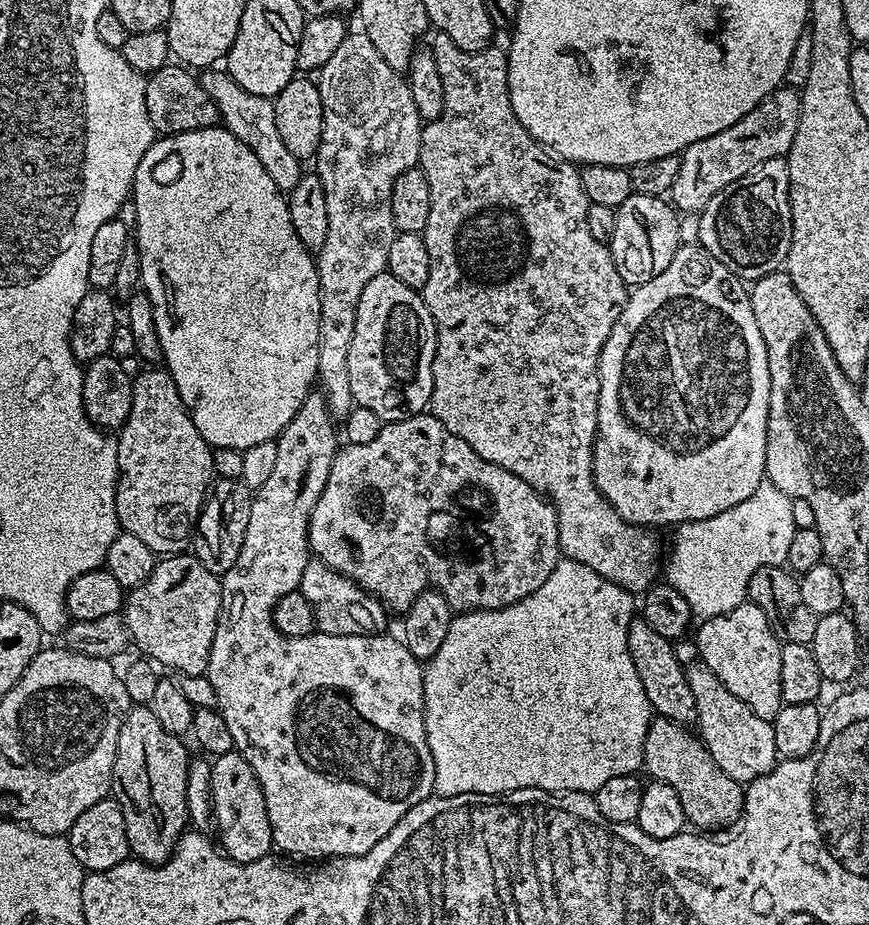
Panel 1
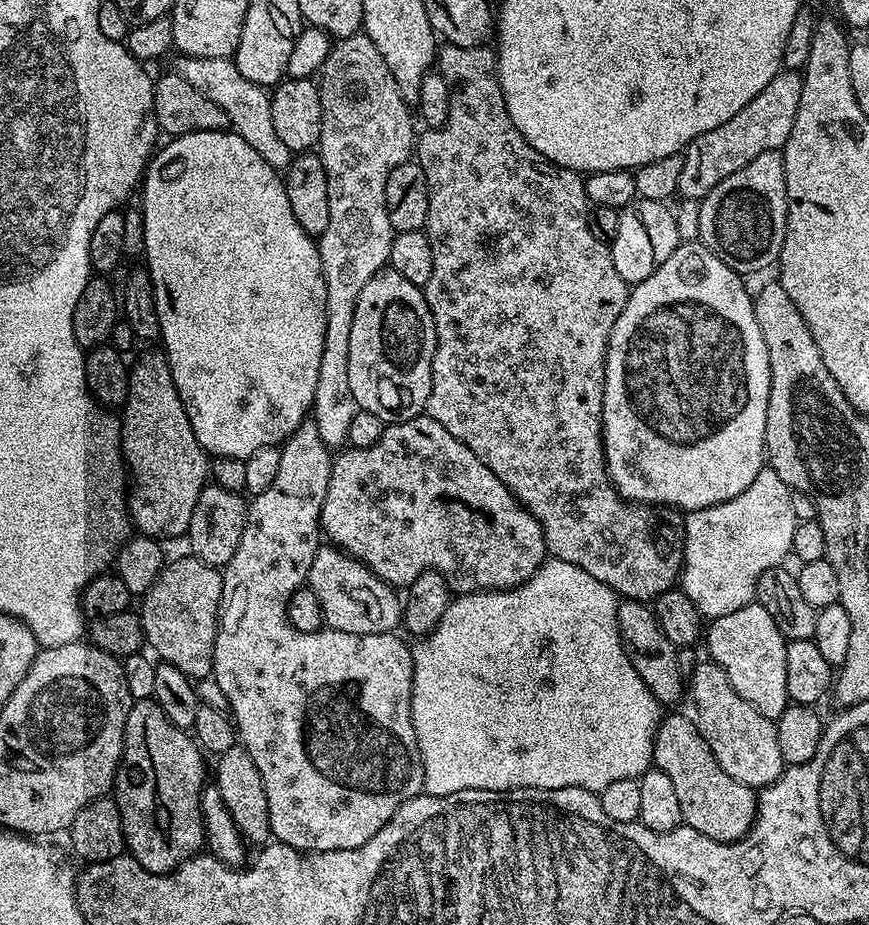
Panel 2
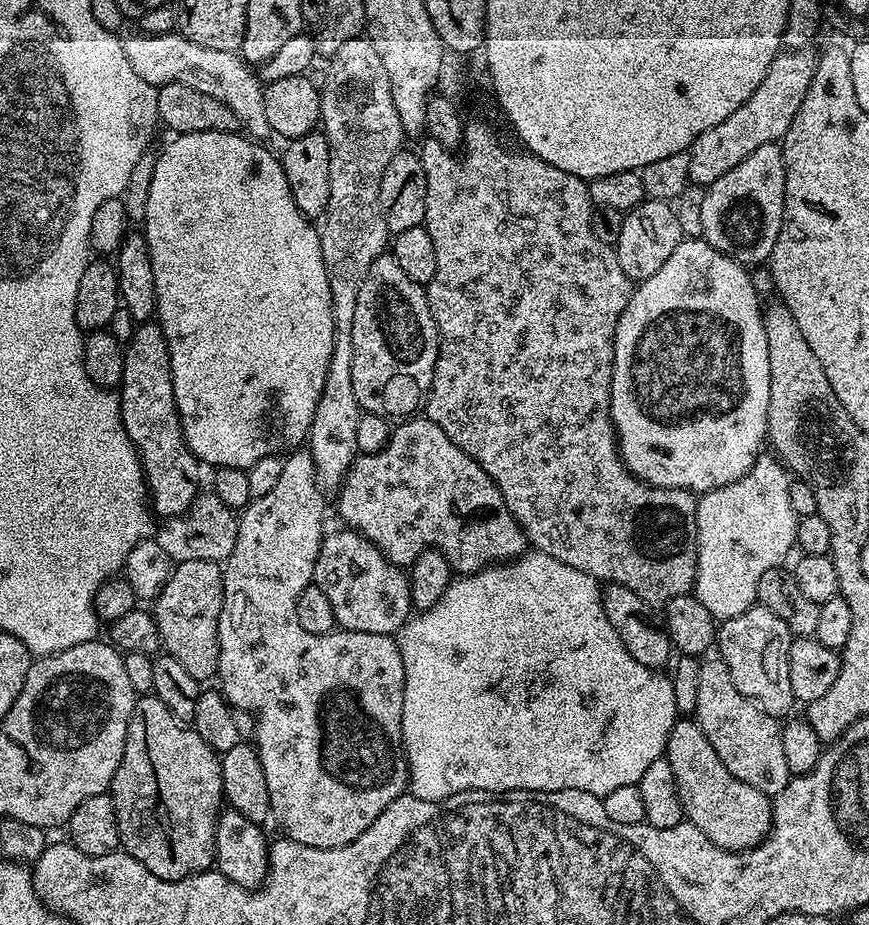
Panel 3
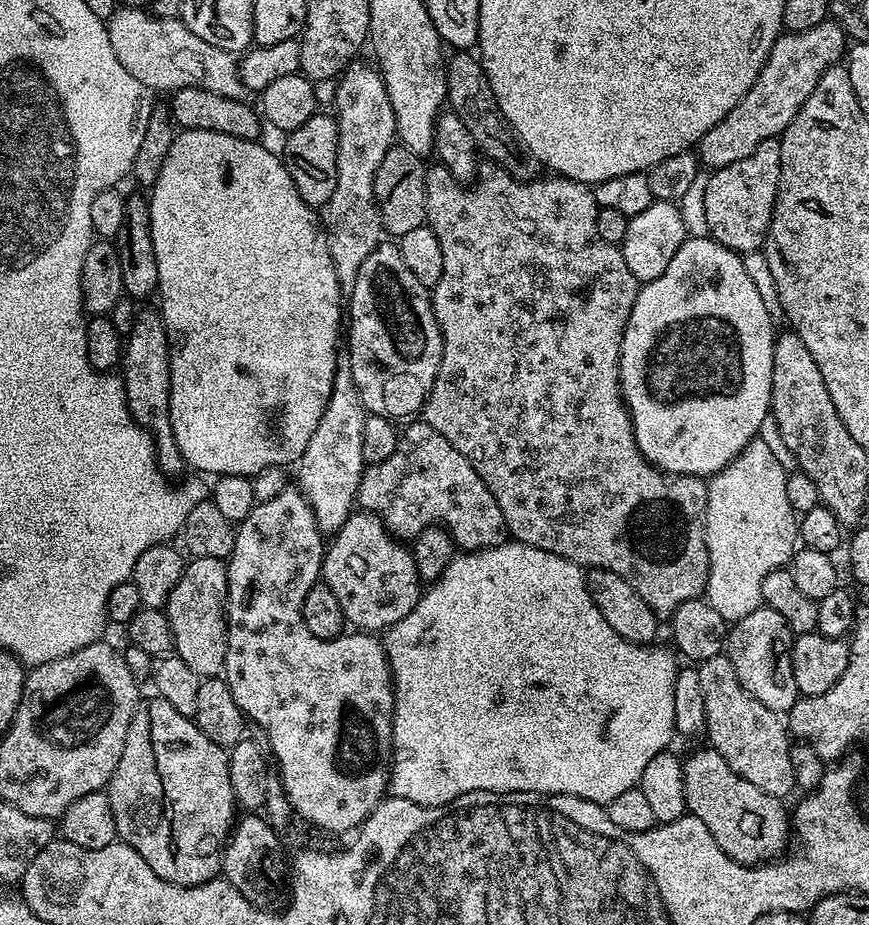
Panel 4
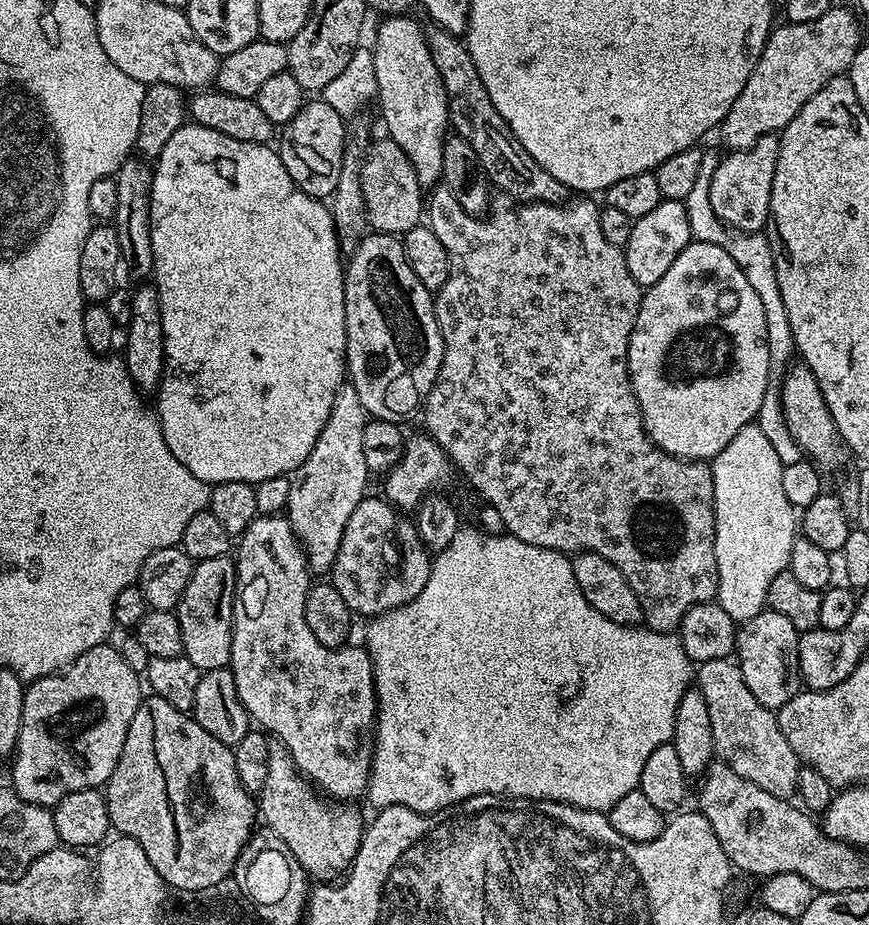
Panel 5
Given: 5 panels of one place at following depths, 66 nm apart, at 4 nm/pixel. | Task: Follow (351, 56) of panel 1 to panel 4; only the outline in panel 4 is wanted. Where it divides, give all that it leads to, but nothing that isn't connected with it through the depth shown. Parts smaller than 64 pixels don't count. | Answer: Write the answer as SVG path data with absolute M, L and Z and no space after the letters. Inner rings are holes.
M353 62L340 73L334 99L334 119L338 134L336 185L322 212L322 227L328 238L341 289L350 290L367 255L382 243L380 211L374 194L374 174L382 158L393 148L396 135L394 108L386 94L384 79L371 63ZM347 354L337 355L334 386L330 390L326 410L322 410L322 419L318 421L306 450L300 455L300 469L294 472L295 479L296 476L300 479L298 487L308 499L321 533L335 534L354 511L358 486L366 467L362 458L362 422L365 415L358 386L354 386L350 358Z

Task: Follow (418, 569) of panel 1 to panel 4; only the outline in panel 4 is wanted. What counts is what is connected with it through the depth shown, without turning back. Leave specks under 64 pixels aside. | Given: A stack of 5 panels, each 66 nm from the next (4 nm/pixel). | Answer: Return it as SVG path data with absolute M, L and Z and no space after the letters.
M423 422L412 424L408 429L400 432L400 441L394 450L394 454L390 454L390 458L386 458L386 462L378 462L377 464L369 464L364 469L358 492L356 494L356 504L363 511L372 512L378 517L388 528L388 531L401 542L411 542L416 536L422 534L422 530L426 530L431 524L438 524L445 528L452 535L452 542L457 549L476 552L480 548L493 548L499 544L505 543L506 537L509 535L506 522L502 518L502 510L498 510L498 502L494 502L494 494L490 494L490 490L486 490L486 482L482 482L482 478L478 478L478 474L474 470L474 466L470 466L470 462L466 458L462 458L462 454L458 454L458 450L454 450L454 446L450 446L450 442L446 442L446 438L442 438L442 434L438 434L438 430L434 430L434 426Z

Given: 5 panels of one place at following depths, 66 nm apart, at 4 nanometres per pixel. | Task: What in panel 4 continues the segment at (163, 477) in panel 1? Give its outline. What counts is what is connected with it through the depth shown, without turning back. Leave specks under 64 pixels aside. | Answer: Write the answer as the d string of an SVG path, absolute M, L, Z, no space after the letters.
M141 307L134 318L134 326L126 334L126 343L122 348L122 379L126 390L128 412L137 424L141 424L156 441L156 460L160 463L165 477L173 478L186 465L178 450L178 442L172 437L170 426L170 350L164 317L155 307Z

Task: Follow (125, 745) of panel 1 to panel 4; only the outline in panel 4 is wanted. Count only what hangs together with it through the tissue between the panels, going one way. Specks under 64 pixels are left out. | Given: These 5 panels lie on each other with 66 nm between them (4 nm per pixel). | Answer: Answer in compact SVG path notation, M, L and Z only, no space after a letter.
M159 698L151 699L141 699L140 703L136 705L134 718L130 718L130 730L126 730L126 746L122 746L122 758L118 758L118 766L106 785L110 798L110 810L114 810L116 834L123 843L129 844L134 850L138 850L138 854L142 854L146 866L150 866L150 870L154 870L154 874L158 874L158 878L171 884L180 884L183 888L207 884L208 881L215 880L221 875L224 846L228 843L228 837L232 835L233 827L238 819L238 805L234 798L234 790L230 786L228 752L219 748L214 742L210 742L210 738L206 738L206 734L202 734L202 730L193 717L178 714L178 710L174 710L174 706L170 706L170 702Z

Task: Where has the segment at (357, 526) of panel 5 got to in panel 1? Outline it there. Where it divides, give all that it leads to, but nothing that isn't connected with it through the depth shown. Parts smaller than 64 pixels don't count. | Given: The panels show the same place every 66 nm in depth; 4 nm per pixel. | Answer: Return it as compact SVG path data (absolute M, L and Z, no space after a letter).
M309 559L306 570L302 570L298 591L310 602L317 629L321 632L331 636L378 636L387 629L384 627L388 624L389 613L384 603L362 585L326 566L326 562Z

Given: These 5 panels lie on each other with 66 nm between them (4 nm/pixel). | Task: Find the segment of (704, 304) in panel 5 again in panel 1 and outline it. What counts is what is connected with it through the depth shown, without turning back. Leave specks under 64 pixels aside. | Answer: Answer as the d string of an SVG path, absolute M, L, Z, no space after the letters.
M699 243L681 244L670 266L666 266L666 270L658 274L658 278L650 278L650 282L637 284L631 289L622 314L618 314L618 322L614 322L614 330L610 338L606 338L606 346L600 355L598 426L592 463L594 482L600 493L608 499L610 506L614 506L614 510L631 524L679 526L702 518L714 518L714 514L722 514L722 510L730 510L730 506L738 506L738 502L746 502L746 498L750 498L750 494L754 494L754 490L758 490L758 486L765 479L769 410L768 351L766 342L762 342L762 330L758 330L758 322L754 322L752 297L745 281L735 276L726 266L722 266L722 262L718 262L718 258L711 256L705 248L700 247Z

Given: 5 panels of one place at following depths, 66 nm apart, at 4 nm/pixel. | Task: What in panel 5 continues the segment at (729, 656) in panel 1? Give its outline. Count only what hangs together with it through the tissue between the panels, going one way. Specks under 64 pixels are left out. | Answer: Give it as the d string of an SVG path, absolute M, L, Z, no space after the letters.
M771 610L754 614L754 618L743 621L737 627L734 659L740 665L742 678L746 678L746 686L750 686L750 694L754 694L762 706L773 710L781 708L801 692L799 641L800 633L796 631L794 622Z

